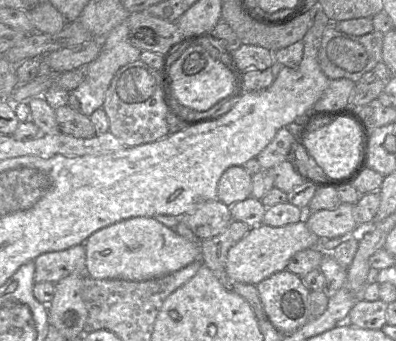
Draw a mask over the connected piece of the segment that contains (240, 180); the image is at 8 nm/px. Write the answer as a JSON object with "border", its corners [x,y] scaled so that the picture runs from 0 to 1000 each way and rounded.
{"border":[[[611,487],[578,490],[551,531],[548,587],[583,607],[634,578],[636,516]]]}

